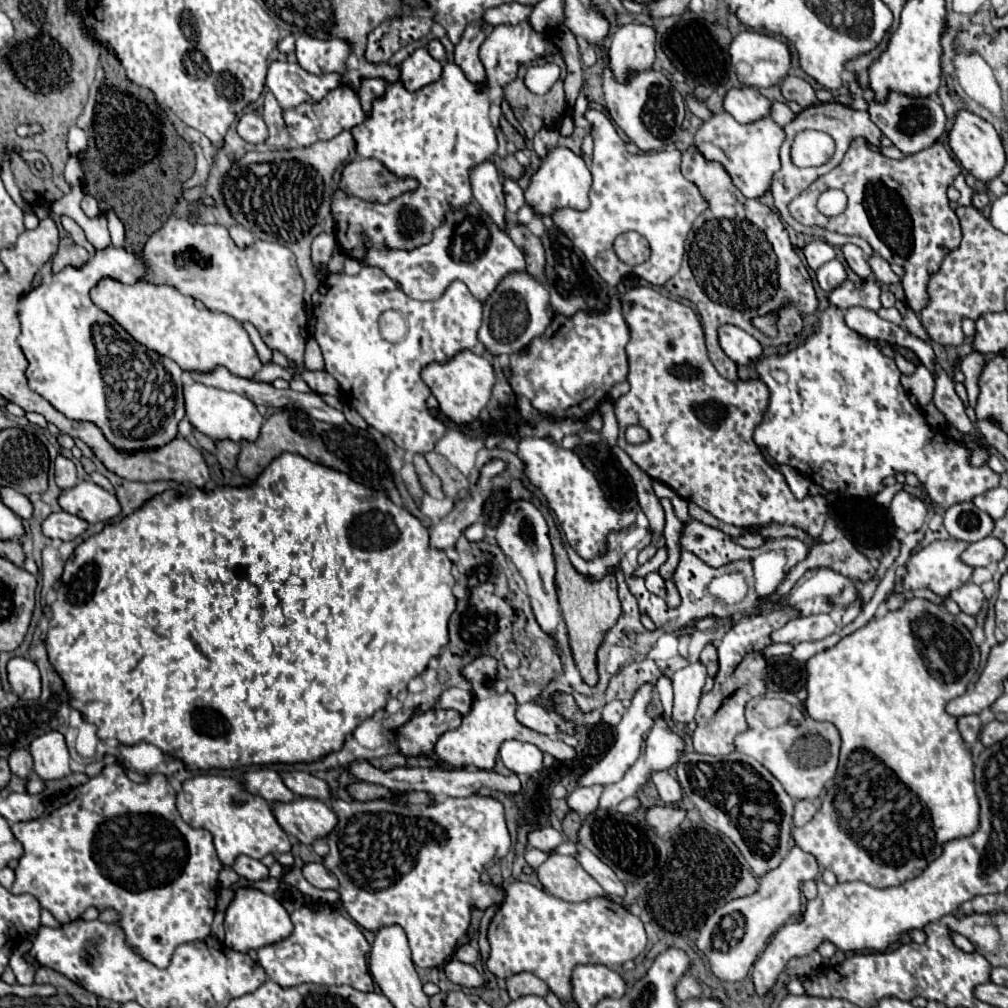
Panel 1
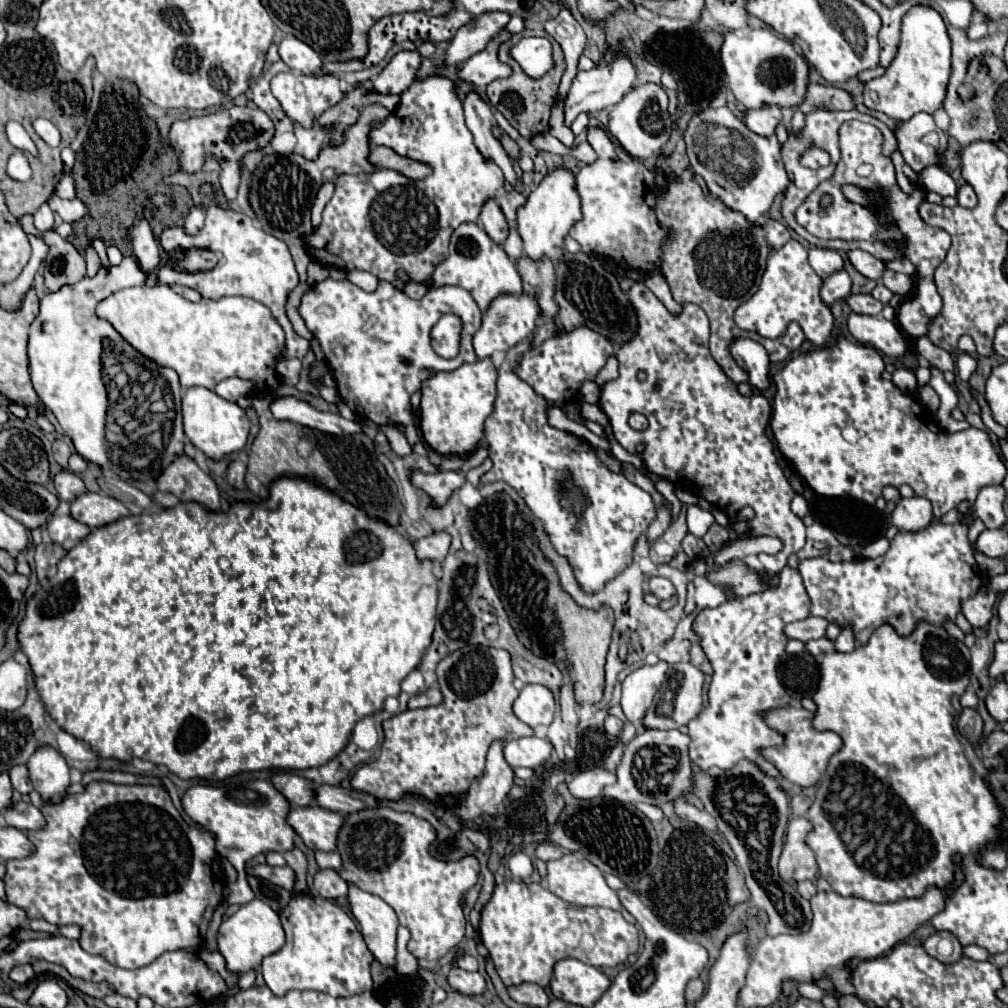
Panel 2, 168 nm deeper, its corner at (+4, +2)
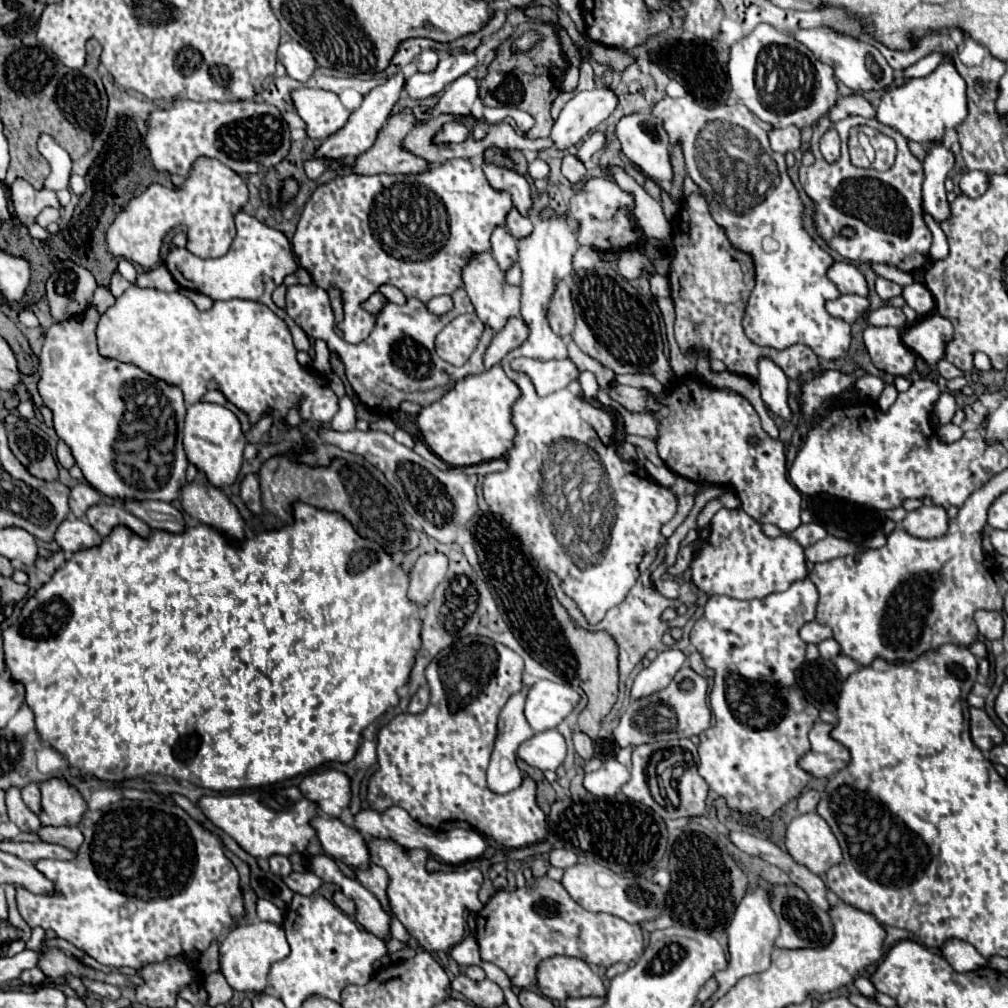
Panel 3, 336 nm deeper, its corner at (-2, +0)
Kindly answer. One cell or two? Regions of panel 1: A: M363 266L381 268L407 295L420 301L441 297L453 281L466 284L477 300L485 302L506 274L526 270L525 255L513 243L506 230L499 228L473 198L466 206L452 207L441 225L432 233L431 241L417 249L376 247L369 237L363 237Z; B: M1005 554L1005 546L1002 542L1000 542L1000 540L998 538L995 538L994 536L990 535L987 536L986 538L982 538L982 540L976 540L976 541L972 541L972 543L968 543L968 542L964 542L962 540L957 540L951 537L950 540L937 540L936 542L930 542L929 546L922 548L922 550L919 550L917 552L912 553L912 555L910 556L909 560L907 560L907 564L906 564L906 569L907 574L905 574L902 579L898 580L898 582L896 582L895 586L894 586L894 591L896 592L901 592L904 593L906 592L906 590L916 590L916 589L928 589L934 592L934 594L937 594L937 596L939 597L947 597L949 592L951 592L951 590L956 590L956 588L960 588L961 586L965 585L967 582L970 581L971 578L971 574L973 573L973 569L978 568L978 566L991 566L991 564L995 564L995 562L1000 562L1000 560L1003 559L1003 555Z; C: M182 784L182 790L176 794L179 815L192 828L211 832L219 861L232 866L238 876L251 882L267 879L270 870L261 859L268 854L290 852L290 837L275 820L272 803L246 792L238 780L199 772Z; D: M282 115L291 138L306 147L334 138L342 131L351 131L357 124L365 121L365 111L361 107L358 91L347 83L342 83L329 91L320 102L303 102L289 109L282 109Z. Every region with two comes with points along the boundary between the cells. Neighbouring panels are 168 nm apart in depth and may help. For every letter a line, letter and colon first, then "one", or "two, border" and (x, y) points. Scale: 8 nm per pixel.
A: one
B: two, border (968, 543), (959, 555), (959, 558), (974, 568)
C: two, border (260, 859), (239, 854), (231, 863), (232, 865)
D: one

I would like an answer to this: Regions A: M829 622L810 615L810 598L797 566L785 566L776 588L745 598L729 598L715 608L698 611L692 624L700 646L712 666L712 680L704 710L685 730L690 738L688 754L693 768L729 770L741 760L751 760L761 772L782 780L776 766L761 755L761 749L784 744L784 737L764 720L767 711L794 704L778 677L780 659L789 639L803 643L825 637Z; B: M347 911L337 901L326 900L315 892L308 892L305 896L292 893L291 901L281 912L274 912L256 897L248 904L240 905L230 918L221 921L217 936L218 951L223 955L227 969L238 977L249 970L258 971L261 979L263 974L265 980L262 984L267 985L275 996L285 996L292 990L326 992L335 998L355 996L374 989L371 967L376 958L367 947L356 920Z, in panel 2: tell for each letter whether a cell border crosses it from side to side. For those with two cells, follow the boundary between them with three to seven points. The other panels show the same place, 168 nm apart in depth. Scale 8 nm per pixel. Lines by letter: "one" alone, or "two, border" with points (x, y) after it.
A: two, border (809, 614), (803, 619), (790, 621), (784, 627), (784, 633), (790, 638)
B: two, border (278, 912), (285, 940), (279, 949), (262, 961), (258, 969), (259, 971)

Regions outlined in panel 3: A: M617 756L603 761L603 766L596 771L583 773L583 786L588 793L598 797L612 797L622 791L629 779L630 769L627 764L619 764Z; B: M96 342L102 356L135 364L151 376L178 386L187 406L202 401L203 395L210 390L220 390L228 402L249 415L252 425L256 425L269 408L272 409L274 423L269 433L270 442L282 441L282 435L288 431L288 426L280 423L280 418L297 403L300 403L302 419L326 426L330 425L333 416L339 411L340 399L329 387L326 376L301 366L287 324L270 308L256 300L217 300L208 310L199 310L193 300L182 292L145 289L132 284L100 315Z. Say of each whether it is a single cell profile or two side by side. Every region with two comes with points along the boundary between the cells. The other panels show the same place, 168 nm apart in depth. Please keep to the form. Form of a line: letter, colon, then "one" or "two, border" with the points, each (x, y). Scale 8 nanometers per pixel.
A: one
B: one

